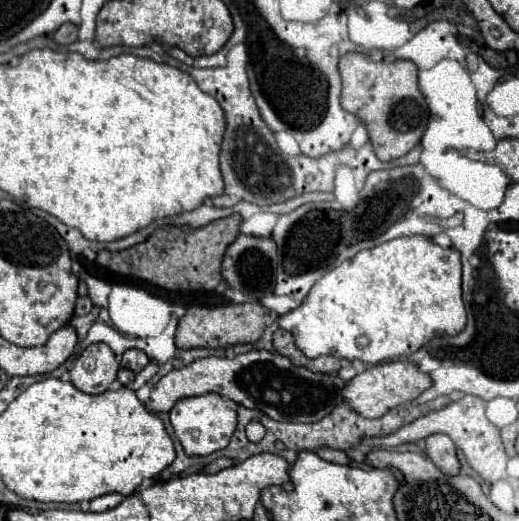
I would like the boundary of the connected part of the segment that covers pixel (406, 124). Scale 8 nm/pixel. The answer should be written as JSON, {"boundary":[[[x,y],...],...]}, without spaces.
{"boundary":[[[349,52],[339,60],[343,80],[341,106],[367,126],[379,160],[395,160],[413,150],[429,122],[429,106],[417,86],[417,66],[409,60],[373,62],[369,56]]]}

